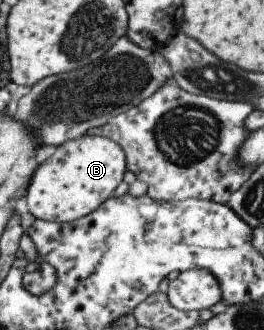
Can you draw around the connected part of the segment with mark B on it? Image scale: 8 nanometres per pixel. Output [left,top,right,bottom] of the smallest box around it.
[25,133,127,222]

